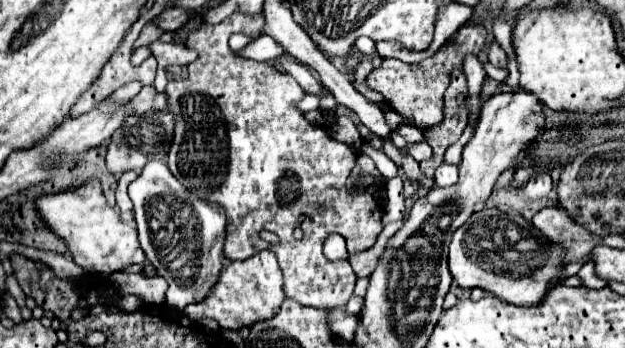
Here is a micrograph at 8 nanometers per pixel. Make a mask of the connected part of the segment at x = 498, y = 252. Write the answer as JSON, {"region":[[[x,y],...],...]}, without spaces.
{"region":[[[483,209],[473,213],[469,221],[453,233],[453,245],[449,245],[449,271],[463,289],[481,287],[513,305],[537,305],[547,293],[547,281],[563,275],[561,257],[563,251],[551,245],[539,231],[535,233],[535,227],[521,215],[503,215],[499,209]]]}

